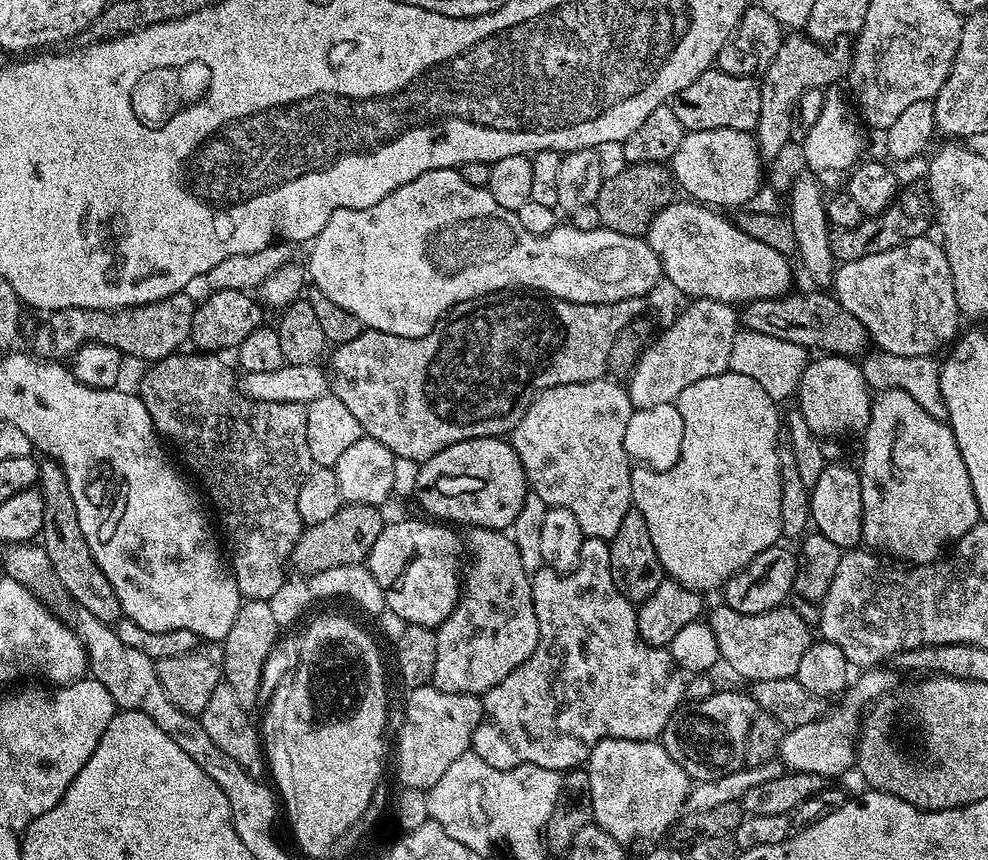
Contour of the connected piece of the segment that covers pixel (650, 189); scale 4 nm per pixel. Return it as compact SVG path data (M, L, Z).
M629 164L621 167L621 172L616 172L607 177L602 186L602 190L598 190L598 198L595 206L598 215L601 218L603 227L614 230L618 234L626 234L627 236L643 237L648 230L648 223L655 218L667 204L673 203L672 188L674 189L674 177L671 167L664 164Z

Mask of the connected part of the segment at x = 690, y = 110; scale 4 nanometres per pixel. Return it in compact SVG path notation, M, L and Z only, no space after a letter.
M713 66L704 72L686 90L673 96L670 103L685 133L698 130L738 130L755 133L762 114L761 81L751 76L735 76Z

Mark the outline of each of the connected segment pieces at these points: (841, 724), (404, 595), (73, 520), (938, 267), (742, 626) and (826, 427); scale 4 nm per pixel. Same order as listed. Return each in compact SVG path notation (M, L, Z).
M876 666L871 670L861 671L860 677L857 680L855 677L851 681L841 708L834 709L829 716L828 713L821 715L820 719L814 722L806 722L806 726L789 728L785 731L778 756L787 771L835 778L856 764L856 742L862 723L862 710L879 700L885 692L891 692L898 684L895 674L883 672L884 670L883 667Z
M431 519L424 520L396 520L385 523L382 534L378 534L378 542L370 550L366 567L374 582L384 595L384 607L389 613L393 612L398 619L404 620L405 625L417 624L423 628L433 630L454 610L460 600L462 591L462 564L456 555L460 552L460 540L451 532L451 527Z
M46 458L40 463L38 486L44 500L43 530L40 542L46 550L47 557L50 558L51 568L57 574L65 595L77 607L89 611L103 624L113 625L121 619L121 606L109 580L102 574L98 564L94 562L85 535L82 533L77 506L74 505L71 479L56 460Z
M922 235L894 246L894 250L882 250L882 254L845 260L835 269L836 301L862 322L871 343L881 352L931 356L939 353L939 348L947 349L961 331L950 262L943 247L928 239Z
M726 603L717 604L712 613L707 613L706 623L710 630L714 630L720 659L725 665L728 663L747 682L796 675L798 661L802 654L806 654L814 639L814 632L793 608L781 606L766 610L762 614L738 614L738 610L730 610Z
M831 354L809 359L800 379L799 396L798 411L802 418L806 418L806 426L810 426L821 441L840 440L843 436L859 437L870 422L874 396L863 377L861 365L855 359Z

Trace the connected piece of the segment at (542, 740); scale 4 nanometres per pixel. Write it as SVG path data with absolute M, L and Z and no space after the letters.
M589 536L582 542L580 561L574 571L561 574L545 566L538 569L537 572L531 573L534 614L538 618L538 646L534 646L534 654L530 654L530 658L526 658L526 662L522 662L522 666L518 666L518 670L506 674L506 678L502 678L502 682L498 686L494 686L490 691L483 693L484 717L480 720L480 725L474 730L471 747L471 751L476 752L478 758L482 758L482 762L486 762L498 770L510 770L523 764L529 764L530 766L542 766L546 770L554 770L563 774L569 770L579 769L587 761L599 740L655 741L660 736L658 735L659 732L667 724L669 727L670 721L681 707L682 701L685 699L685 677L672 661L672 656L667 648L650 646L642 638L642 634L638 634L637 605L627 600L618 590L618 586L614 586L614 574L610 574L610 550L608 545L609 541L599 540L597 536Z

